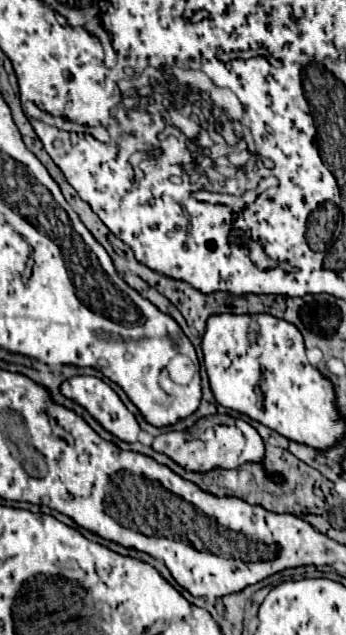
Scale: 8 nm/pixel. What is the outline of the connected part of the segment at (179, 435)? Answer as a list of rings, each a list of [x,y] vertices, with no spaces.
[[[209,415],[195,423],[189,431],[171,431],[155,437],[151,447],[157,453],[165,453],[179,467],[193,473],[209,473],[213,469],[237,469],[243,463],[263,463],[265,443],[263,437],[243,419],[229,415]]]

